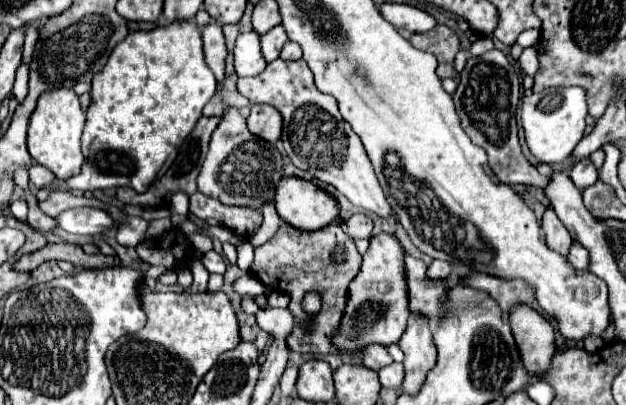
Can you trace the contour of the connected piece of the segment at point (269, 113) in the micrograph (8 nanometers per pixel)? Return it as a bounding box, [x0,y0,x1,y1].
[247,105,281,143]

